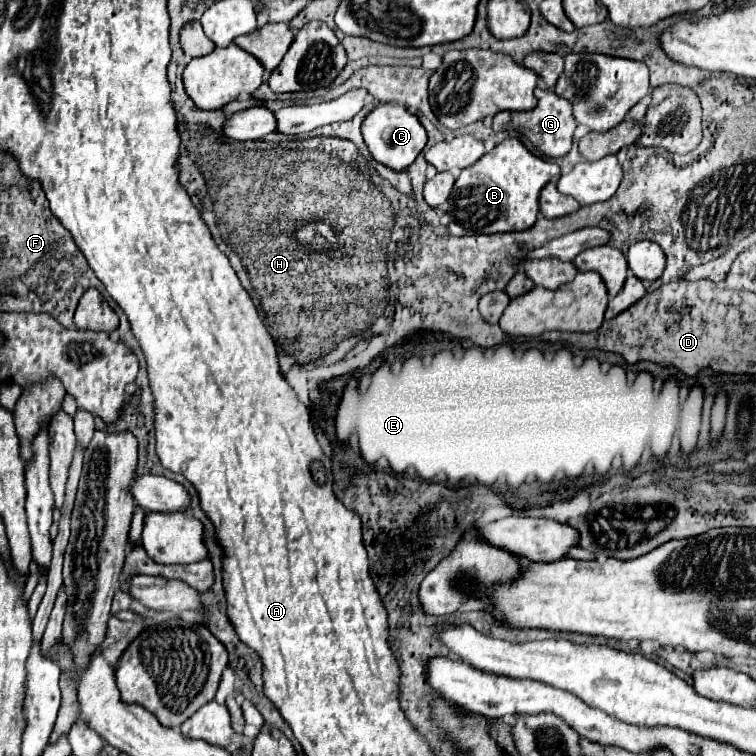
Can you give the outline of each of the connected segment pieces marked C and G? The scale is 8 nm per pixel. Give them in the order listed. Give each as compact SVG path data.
M380 102L370 110L370 114L362 122L362 138L372 158L396 172L406 172L408 166L416 160L416 156L424 150L428 140L420 120L414 114L410 114L404 106L390 104L390 102L384 102L384 104Z
M536 88L536 98L538 98L538 106L534 110L528 110L528 112L498 112L494 116L492 128L496 132L516 130L522 136L526 136L544 156L560 158L560 156L568 154L568 150L572 146L572 134L576 130L576 120L572 116L572 104L568 100L560 98L556 92L542 90L542 88Z

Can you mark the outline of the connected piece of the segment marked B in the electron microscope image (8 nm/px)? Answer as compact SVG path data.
M506 138L492 152L484 154L474 166L464 168L450 194L450 224L452 236L520 232L534 226L539 212L540 190L554 176L560 176L556 162L542 160L528 152L518 138Z

